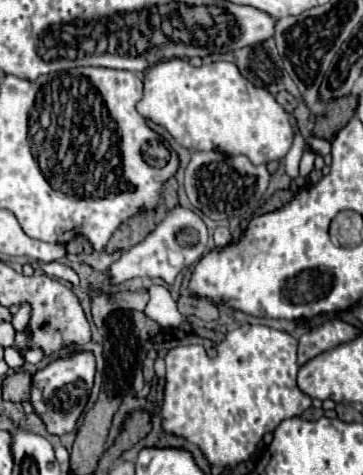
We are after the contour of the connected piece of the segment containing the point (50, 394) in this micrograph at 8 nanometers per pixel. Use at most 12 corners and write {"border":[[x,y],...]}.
{"border":[[72,351],[32,375],[30,403],[50,435],[74,431],[94,353]]}

